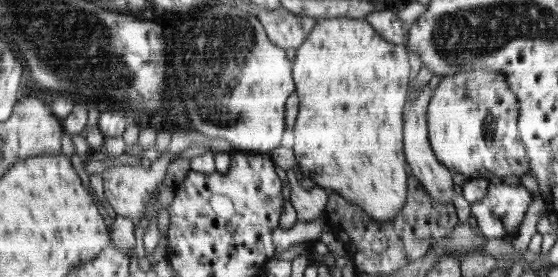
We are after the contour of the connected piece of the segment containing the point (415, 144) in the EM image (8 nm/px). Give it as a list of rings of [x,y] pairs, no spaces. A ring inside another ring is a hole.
[[[425,85],[417,94],[416,96],[410,97],[410,90],[409,90],[409,101],[408,105],[404,107],[404,129],[405,129],[405,151],[408,154],[408,161],[411,169],[411,173],[417,177],[421,181],[421,183],[424,184],[424,187],[428,189],[429,195],[433,197],[437,201],[437,203],[452,203],[453,199],[456,197],[456,191],[453,191],[453,181],[451,181],[451,169],[448,167],[445,167],[443,163],[440,162],[439,159],[436,157],[436,153],[432,150],[431,140],[428,138],[428,105],[431,101],[431,87],[429,85]]]

